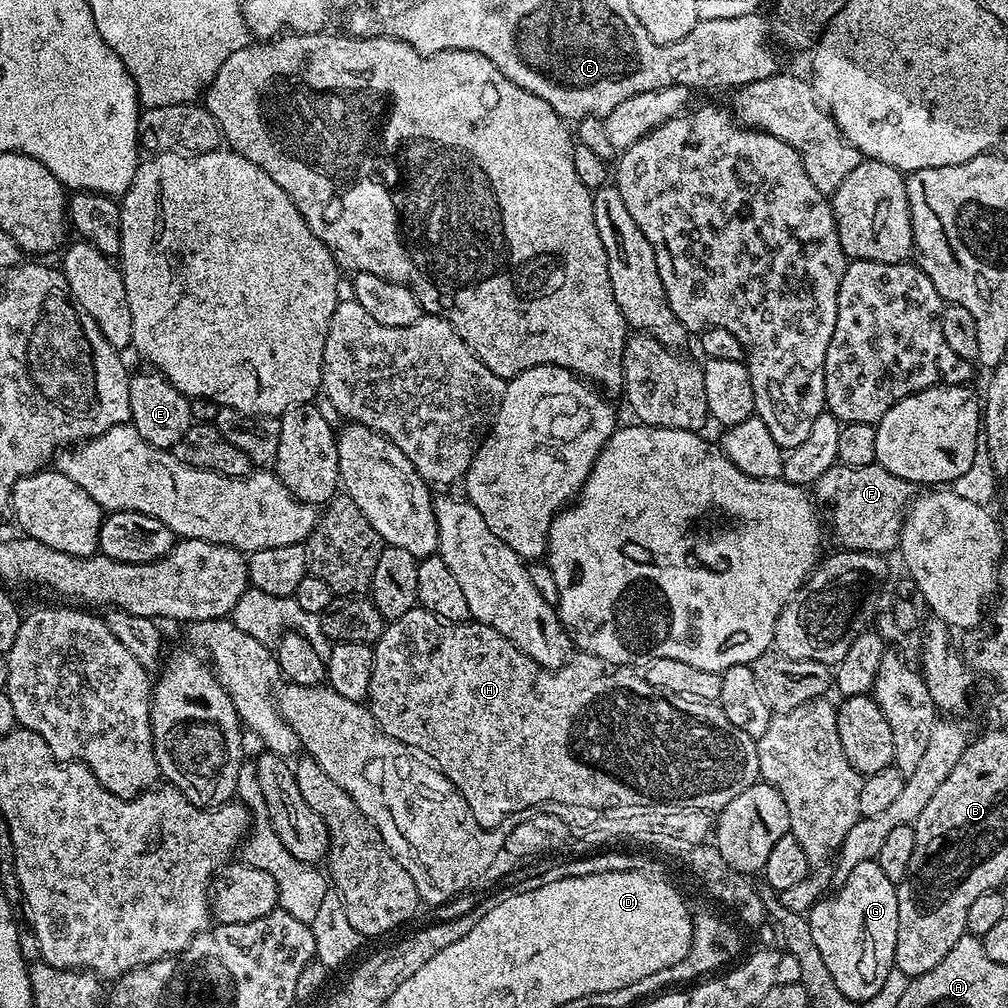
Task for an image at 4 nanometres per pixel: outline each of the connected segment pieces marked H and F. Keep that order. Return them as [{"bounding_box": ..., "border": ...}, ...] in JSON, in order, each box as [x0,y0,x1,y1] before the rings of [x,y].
[{"bounding_box":[366,607,760,828],"border":[[[415,607],[400,620],[393,620],[385,627],[384,632],[376,640],[372,653],[372,678],[366,701],[372,717],[377,720],[386,734],[406,747],[423,754],[435,764],[444,776],[466,798],[474,818],[483,828],[496,828],[510,814],[527,808],[541,806],[563,806],[565,809],[584,808],[583,810],[603,810],[617,808],[623,804],[637,806],[640,803],[659,801],[664,806],[694,806],[705,810],[719,810],[738,798],[742,790],[760,780],[758,766],[758,750],[756,740],[746,734],[746,730],[738,730],[730,718],[720,707],[713,707],[712,728],[704,720],[691,716],[684,708],[679,708],[675,699],[662,692],[649,688],[646,678],[635,667],[606,662],[606,658],[598,658],[589,652],[577,651],[567,664],[561,668],[544,668],[534,658],[522,654],[514,642],[510,642],[498,630],[485,624],[475,622],[450,622],[439,620],[425,608]]]},{"bounding_box":[814,463,914,554],"border":[[[837,463],[830,470],[826,470],[826,474],[822,474],[822,478],[818,478],[814,485],[814,496],[821,505],[825,504],[826,507],[832,511],[832,532],[830,528],[830,536],[837,540],[841,549],[849,552],[871,552],[873,554],[889,554],[888,552],[895,553],[900,543],[900,531],[904,528],[904,513],[908,511],[913,499],[914,488],[908,481],[898,478],[894,474],[890,474],[890,470],[886,470],[878,463],[871,464],[870,466],[846,466],[845,464]]]}]

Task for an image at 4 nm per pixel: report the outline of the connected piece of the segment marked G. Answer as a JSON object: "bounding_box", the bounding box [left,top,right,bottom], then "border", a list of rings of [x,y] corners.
{"bounding_box":[807,860,898,1002],"border":[[[871,860],[858,862],[858,866],[850,870],[850,878],[846,878],[846,882],[839,885],[835,891],[827,898],[819,899],[807,913],[810,934],[814,934],[814,943],[818,945],[818,951],[822,954],[822,962],[826,962],[838,990],[842,990],[846,998],[863,1002],[874,998],[874,994],[882,990],[886,978],[894,970],[898,930],[896,884],[890,878],[886,878],[886,874],[882,874],[882,866],[878,861]]]}

